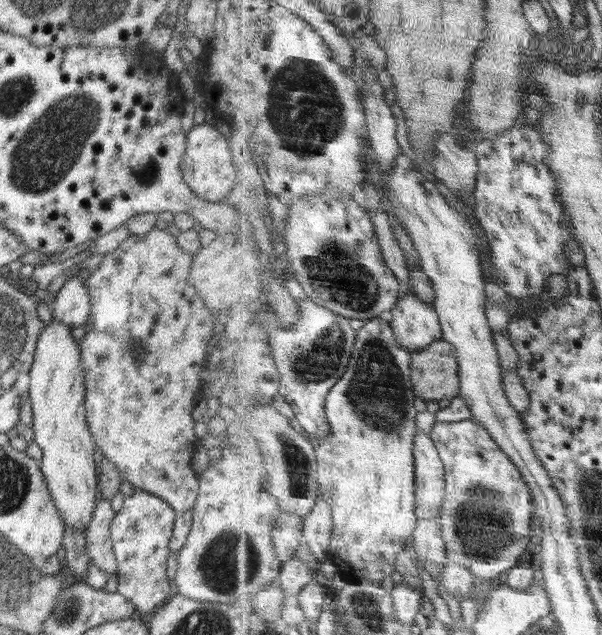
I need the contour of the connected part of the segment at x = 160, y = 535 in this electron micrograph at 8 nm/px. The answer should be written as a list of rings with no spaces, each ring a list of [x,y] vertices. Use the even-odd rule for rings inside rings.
[[[141,488],[123,500],[110,525],[110,538],[118,563],[117,593],[128,599],[142,615],[154,612],[170,596],[166,560],[170,556],[169,540],[173,535],[176,511],[159,496]]]

